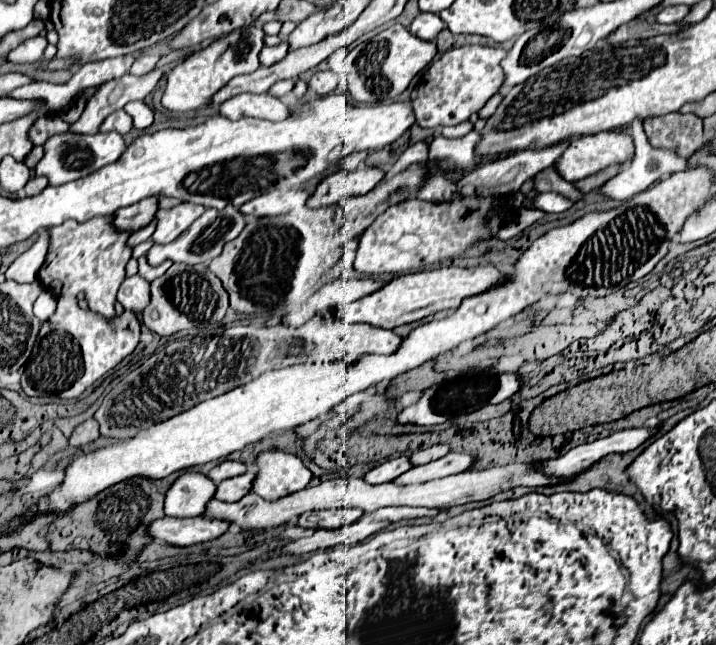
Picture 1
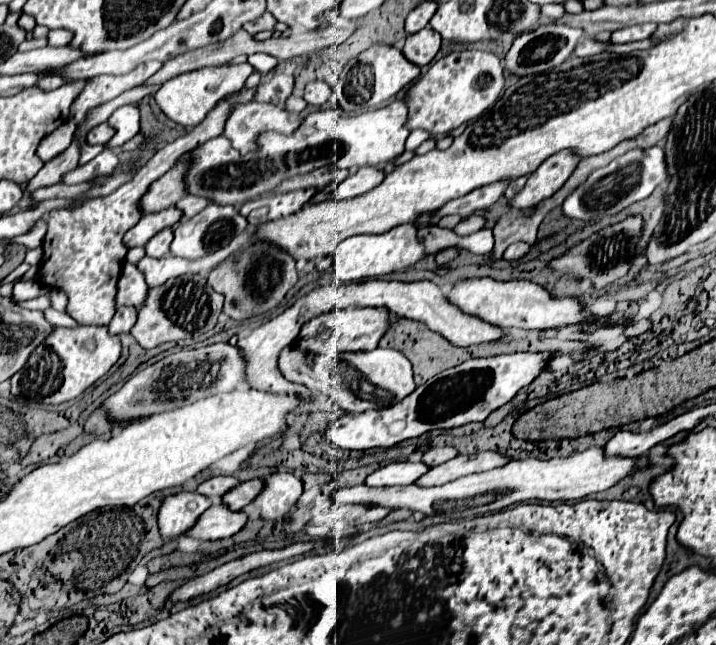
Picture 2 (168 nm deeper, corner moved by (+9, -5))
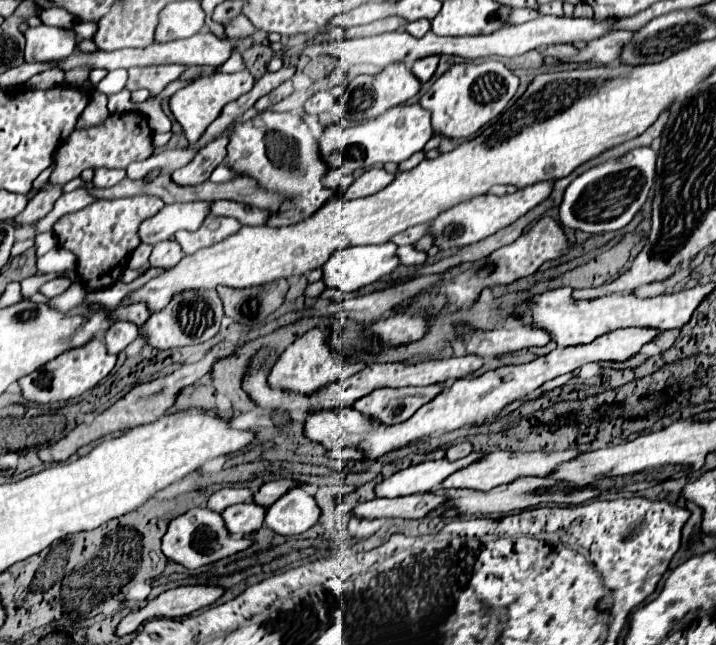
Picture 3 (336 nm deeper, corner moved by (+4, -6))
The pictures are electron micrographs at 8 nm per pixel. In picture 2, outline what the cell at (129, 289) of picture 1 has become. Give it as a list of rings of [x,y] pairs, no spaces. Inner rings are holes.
[[[118,307],[116,315],[108,323],[108,333],[110,335],[120,335],[120,333],[130,333],[130,329],[136,323],[136,313],[132,307]]]

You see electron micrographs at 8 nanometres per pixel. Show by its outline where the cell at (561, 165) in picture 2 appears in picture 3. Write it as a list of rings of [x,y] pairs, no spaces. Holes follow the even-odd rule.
[[[543,180],[543,184],[525,186],[525,188],[517,190],[515,194],[507,194],[507,196],[483,194],[483,196],[477,196],[469,202],[461,202],[457,206],[441,212],[433,220],[433,226],[431,226],[431,232],[435,234],[435,244],[439,244],[443,250],[447,250],[447,248],[455,248],[455,246],[467,246],[467,244],[479,242],[483,238],[495,234],[497,230],[513,224],[525,212],[529,212],[531,208],[535,208],[537,204],[547,200],[547,196],[551,194],[551,184],[555,184],[555,180]]]

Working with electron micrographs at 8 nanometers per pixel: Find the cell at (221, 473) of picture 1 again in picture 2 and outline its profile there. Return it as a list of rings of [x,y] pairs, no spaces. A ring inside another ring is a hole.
[[[220,475],[220,477],[212,477],[204,483],[198,485],[198,493],[200,495],[206,495],[210,499],[214,499],[214,503],[218,503],[224,493],[228,493],[230,489],[234,489],[236,485],[240,485],[240,481],[236,477],[226,477],[226,475]]]

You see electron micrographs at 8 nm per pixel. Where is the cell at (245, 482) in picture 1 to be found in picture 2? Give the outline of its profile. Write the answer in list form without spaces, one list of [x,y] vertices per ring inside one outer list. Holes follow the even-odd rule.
[[[252,479],[252,481],[244,481],[238,487],[234,487],[234,491],[228,491],[222,501],[226,503],[226,507],[230,507],[232,511],[240,511],[244,509],[248,503],[252,503],[260,491],[264,487],[262,479]]]

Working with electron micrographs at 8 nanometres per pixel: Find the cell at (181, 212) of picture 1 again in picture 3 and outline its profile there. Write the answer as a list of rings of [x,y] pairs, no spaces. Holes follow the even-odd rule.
[[[165,240],[165,242],[159,242],[157,246],[153,246],[153,252],[151,252],[151,266],[157,266],[157,268],[173,268],[175,264],[179,264],[179,260],[185,256],[185,252],[179,248],[179,242],[177,240]]]

